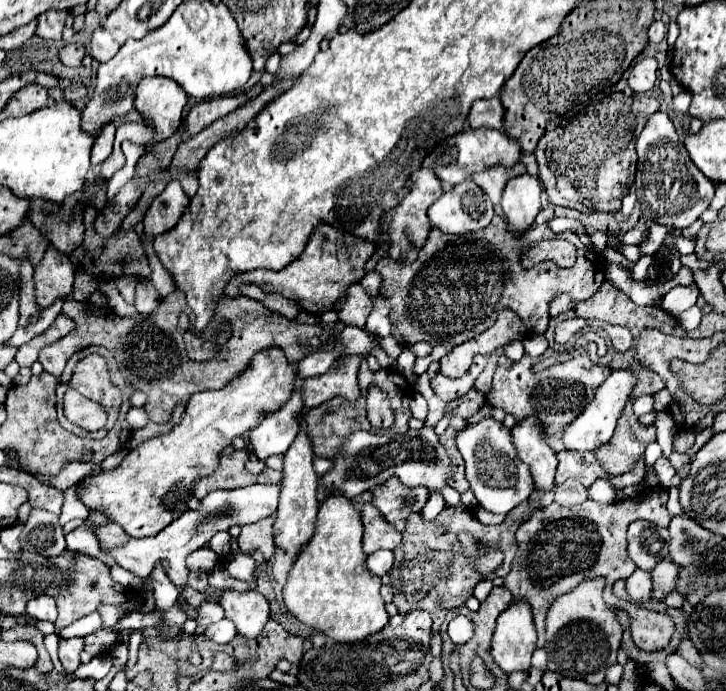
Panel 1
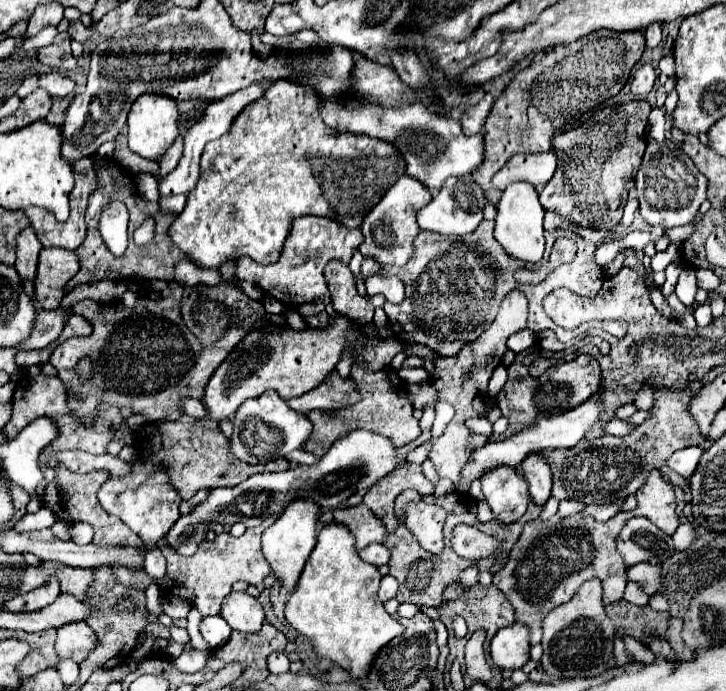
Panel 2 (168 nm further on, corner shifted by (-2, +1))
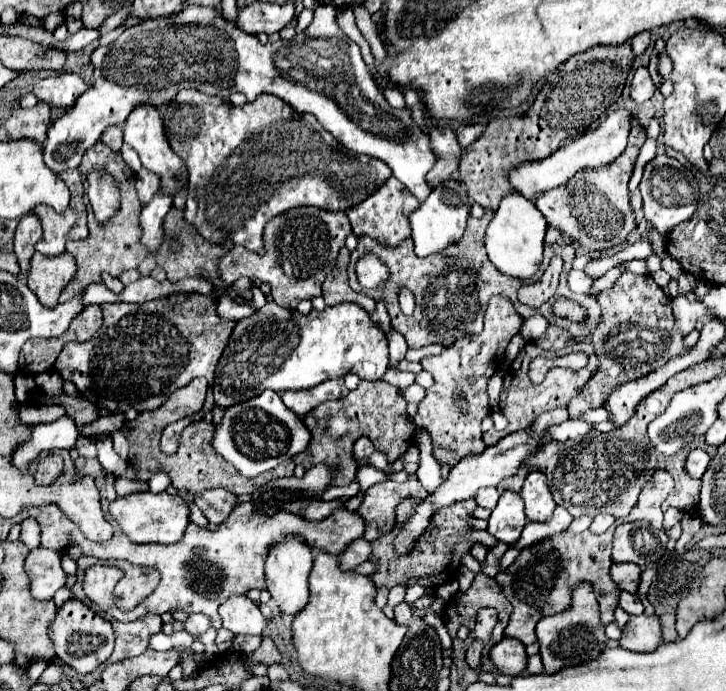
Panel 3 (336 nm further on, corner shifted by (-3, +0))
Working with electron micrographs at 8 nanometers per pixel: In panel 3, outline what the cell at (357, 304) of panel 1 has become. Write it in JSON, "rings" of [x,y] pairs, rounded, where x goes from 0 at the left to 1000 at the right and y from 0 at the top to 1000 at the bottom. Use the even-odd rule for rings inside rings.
{"rings":[[[472,357],[464,372],[461,389],[450,398],[445,410],[445,433],[450,441],[467,441],[467,438],[492,438],[497,441],[508,456],[517,453],[517,436],[506,430],[503,424],[492,424],[478,410],[478,381],[481,381],[481,360]]]}

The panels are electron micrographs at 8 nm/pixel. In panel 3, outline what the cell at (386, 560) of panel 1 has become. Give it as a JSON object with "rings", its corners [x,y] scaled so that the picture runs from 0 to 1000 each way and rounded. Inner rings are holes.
{"rings":[[[503,780],[486,783],[483,789],[478,789],[478,800],[467,803],[467,823],[483,826],[486,821],[497,818],[500,812],[506,812],[511,803],[511,789]]]}

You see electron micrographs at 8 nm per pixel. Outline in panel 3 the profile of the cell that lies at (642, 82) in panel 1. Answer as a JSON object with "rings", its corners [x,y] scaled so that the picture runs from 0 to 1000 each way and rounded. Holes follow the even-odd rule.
{"rings":[[[880,97],[869,117],[869,143],[875,149],[888,149],[899,140],[899,135],[902,135],[902,123],[891,97]]]}

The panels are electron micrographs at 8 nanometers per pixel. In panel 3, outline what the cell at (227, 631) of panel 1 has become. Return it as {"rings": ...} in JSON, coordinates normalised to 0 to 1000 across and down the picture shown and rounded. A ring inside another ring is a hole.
{"rings":[[[260,890],[260,893],[258,893],[258,899],[255,899],[252,904],[255,904],[255,913],[258,913],[258,916],[263,916],[266,922],[280,919],[280,916],[291,907],[288,896],[285,896],[285,893],[280,893],[280,890]]]}

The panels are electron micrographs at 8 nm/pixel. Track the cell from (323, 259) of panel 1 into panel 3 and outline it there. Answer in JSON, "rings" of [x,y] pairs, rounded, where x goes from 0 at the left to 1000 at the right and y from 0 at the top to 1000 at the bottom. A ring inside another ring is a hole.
{"rings":[[[409,300],[398,302],[398,308],[387,308],[384,314],[376,314],[362,334],[362,369],[354,369],[348,363],[332,360],[324,355],[313,372],[302,375],[302,404],[315,418],[329,401],[343,401],[346,407],[371,407],[373,410],[373,430],[382,441],[409,447],[409,441],[417,433],[431,433],[442,427],[442,410],[448,407],[450,395],[461,386],[461,375],[467,369],[467,360],[475,355],[475,343],[483,337],[483,323],[472,305],[448,305],[437,300]]]}

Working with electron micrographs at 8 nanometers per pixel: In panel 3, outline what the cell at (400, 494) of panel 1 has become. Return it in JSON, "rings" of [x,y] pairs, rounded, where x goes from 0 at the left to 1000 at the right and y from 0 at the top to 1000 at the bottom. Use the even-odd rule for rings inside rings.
{"rings":[[[563,687],[558,699],[519,699],[500,713],[500,728],[494,731],[494,745],[503,751],[503,783],[522,780],[536,771],[544,760],[544,737],[558,722],[588,719],[588,711],[577,699],[574,687]]]}

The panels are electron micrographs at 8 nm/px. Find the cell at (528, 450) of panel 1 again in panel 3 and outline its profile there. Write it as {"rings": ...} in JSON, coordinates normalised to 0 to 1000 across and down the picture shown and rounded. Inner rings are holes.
{"rings":[[[734,682],[718,708],[718,722],[723,728],[723,745],[731,754],[740,757],[753,757],[759,754],[762,737],[764,737],[764,725],[756,713],[756,705],[751,699],[751,687],[742,682]]]}

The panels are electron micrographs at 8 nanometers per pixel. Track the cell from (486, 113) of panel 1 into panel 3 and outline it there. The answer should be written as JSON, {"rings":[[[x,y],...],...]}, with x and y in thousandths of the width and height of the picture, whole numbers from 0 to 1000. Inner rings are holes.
{"rings":[[[638,181],[629,187],[629,204],[638,216],[646,213],[665,192],[665,181]]]}

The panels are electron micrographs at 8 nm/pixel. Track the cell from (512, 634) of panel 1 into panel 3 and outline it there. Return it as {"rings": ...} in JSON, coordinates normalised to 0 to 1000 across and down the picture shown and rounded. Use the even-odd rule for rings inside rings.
{"rings":[[[693,925],[676,939],[676,957],[693,977],[715,977],[726,965],[723,933],[712,925]]]}

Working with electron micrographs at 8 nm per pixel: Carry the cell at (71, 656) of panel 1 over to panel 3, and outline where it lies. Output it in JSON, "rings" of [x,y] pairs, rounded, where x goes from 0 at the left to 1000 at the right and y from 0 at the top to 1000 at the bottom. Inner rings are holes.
{"rings":[[[98,867],[98,870],[92,870],[92,876],[84,876],[79,881],[79,887],[70,899],[67,922],[76,933],[79,948],[112,977],[120,977],[120,974],[131,971],[139,959],[145,959],[147,951],[153,951],[153,945],[156,945],[156,931],[158,931],[153,902],[106,867]]]}

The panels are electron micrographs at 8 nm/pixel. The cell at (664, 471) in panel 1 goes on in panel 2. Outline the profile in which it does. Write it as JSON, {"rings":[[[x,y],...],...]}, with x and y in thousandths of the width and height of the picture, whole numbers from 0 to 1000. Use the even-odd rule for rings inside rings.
{"rings":[[[950,645],[950,648],[934,651],[934,654],[928,654],[928,657],[920,663],[917,674],[920,674],[923,680],[928,680],[931,686],[942,689],[942,692],[950,692],[950,689],[956,686],[956,677],[959,677],[959,671],[961,671],[967,654],[970,654],[970,648],[961,648],[961,645]]]}

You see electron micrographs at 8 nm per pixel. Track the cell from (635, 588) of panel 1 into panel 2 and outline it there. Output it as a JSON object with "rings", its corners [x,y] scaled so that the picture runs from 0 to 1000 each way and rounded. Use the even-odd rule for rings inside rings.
{"rings":[[[873,842],[862,845],[862,854],[860,854],[860,868],[862,871],[876,874],[876,877],[890,877],[893,865],[895,863],[890,863],[890,857],[884,857],[884,851],[879,851],[879,845],[873,845]]]}

